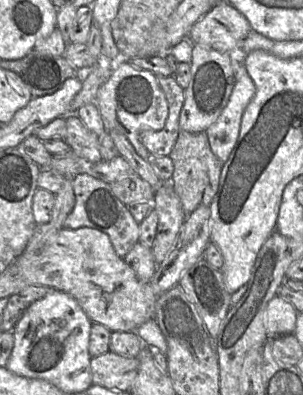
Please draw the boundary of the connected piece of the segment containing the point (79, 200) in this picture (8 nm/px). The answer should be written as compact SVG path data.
M84 172L72 178L75 194L75 205L66 218L63 227L77 229L81 227L94 228L106 233L114 247L115 252L122 259L139 242L139 223L137 223L128 210L114 194L110 184L97 179Z

